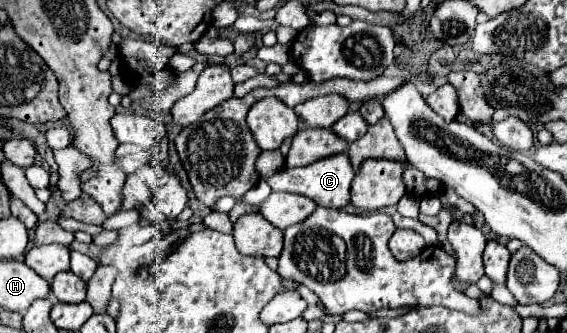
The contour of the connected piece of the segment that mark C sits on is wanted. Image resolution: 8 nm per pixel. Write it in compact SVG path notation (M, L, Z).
M338 153L332 157L326 157L322 161L316 161L312 165L304 167L284 167L278 173L274 173L266 183L274 191L288 191L288 193L298 193L306 195L312 201L316 201L320 207L330 207L330 209L342 209L350 203L350 183L354 179L354 169L346 153Z

